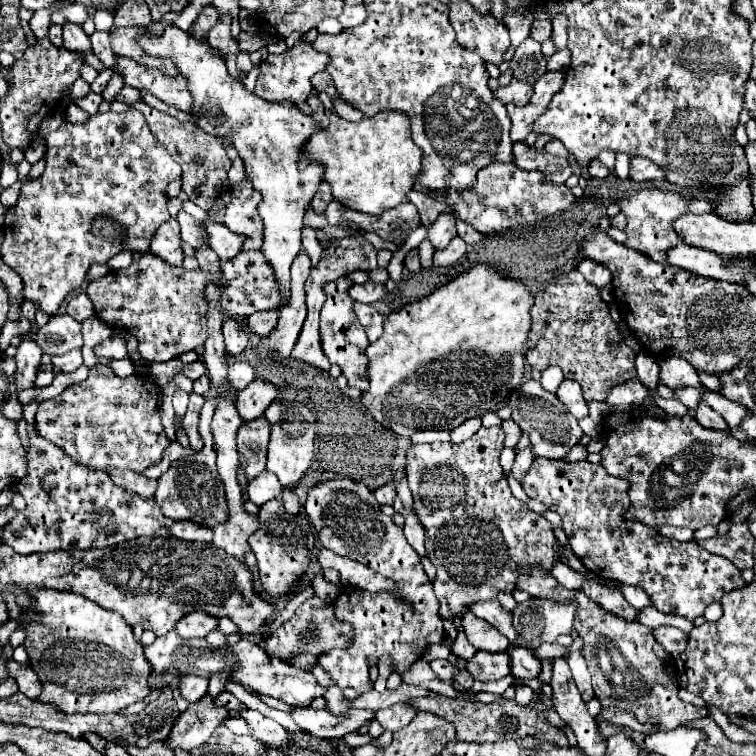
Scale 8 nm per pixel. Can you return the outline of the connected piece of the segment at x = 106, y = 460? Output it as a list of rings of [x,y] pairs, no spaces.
[[[104,366],[90,368],[88,374],[90,376],[84,382],[66,388],[54,400],[46,400],[38,406],[36,430],[40,432],[40,436],[60,446],[74,462],[84,464],[94,470],[130,468],[130,470],[142,472],[150,468],[152,464],[158,464],[162,458],[162,450],[170,444],[170,440],[166,438],[164,428],[160,424],[160,416],[158,416],[156,382],[150,376],[138,376],[138,374],[120,378],[120,376],[110,374]]]

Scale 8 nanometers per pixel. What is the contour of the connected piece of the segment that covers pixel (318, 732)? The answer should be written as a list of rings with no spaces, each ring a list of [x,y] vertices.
[[[294,706],[290,716],[306,734],[312,734],[316,738],[338,738],[348,732],[360,730],[360,726],[366,720],[374,718],[374,712],[352,708],[346,718],[336,718],[326,710],[314,710],[310,706]]]

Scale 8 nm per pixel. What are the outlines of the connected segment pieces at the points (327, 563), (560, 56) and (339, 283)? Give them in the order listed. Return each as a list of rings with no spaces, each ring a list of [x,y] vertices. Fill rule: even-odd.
[[[326,548],[318,550],[318,562],[320,562],[322,570],[326,570],[326,568],[338,570],[344,586],[358,586],[358,588],[364,588],[364,590],[368,588],[370,592],[392,590],[392,584],[384,576],[376,574],[374,570],[370,570],[368,566],[364,566],[356,560],[338,556],[338,554],[334,554]]]
[[[558,50],[548,60],[548,70],[566,70],[570,66],[570,50]]]
[[[340,276],[334,282],[328,282],[324,286],[326,292],[326,304],[320,310],[320,338],[322,338],[322,350],[330,364],[338,364],[342,368],[342,374],[346,376],[348,384],[360,390],[368,388],[368,374],[364,366],[364,350],[370,344],[368,336],[364,334],[364,328],[360,326],[360,320],[354,312],[354,300],[348,294],[350,286],[354,282],[348,276]]]

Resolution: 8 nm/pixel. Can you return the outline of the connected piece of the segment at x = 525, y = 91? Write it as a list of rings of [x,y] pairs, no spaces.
[[[512,78],[512,82],[508,86],[500,86],[494,92],[494,96],[500,102],[504,102],[504,104],[510,102],[510,104],[516,104],[516,106],[524,106],[530,100],[532,94],[534,94],[534,88],[528,82],[520,82],[516,78]]]

